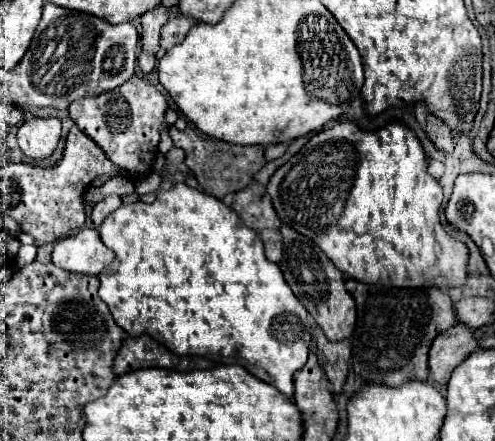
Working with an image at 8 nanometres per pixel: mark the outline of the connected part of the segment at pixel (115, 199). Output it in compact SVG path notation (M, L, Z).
M106 195L100 203L94 205L92 211L92 221L94 225L100 225L104 221L104 217L108 217L112 211L116 211L122 205L122 199L118 195Z

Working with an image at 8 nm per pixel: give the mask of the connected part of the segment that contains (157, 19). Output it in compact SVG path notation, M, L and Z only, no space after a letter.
M160 3L140 17L140 21L142 21L142 47L146 51L150 51L152 55L156 55L160 49L160 45L158 45L160 27L170 19L170 15L172 15L172 9L164 7Z

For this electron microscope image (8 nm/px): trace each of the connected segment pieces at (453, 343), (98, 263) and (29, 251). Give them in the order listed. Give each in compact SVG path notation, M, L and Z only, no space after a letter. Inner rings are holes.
M456 323L452 329L440 333L440 337L436 337L430 347L430 373L438 385L444 385L450 379L454 367L476 349L478 341L474 339L474 329L464 323Z
M80 229L56 241L52 251L52 263L72 273L98 275L114 261L114 253L100 241L96 229Z
M22 245L20 251L18 251L18 255L16 255L16 263L18 263L18 267L24 267L24 265L32 263L32 261L36 259L36 251L38 251L36 245Z

